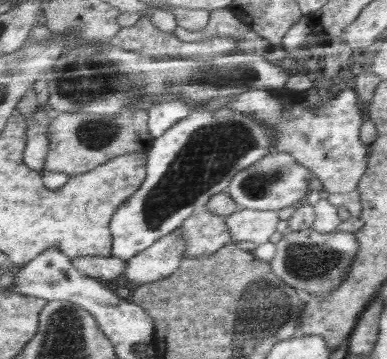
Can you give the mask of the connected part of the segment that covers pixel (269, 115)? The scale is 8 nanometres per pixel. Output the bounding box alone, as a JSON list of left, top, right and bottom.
[225,87,369,193]

